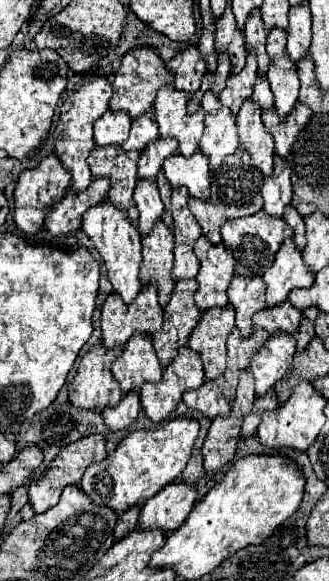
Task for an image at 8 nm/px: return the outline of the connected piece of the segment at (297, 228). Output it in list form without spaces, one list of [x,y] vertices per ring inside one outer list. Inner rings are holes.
[[[289,204],[289,206],[285,208],[285,212],[283,212],[283,220],[293,228],[293,232],[295,232],[293,240],[295,240],[295,244],[297,244],[297,248],[303,250],[303,248],[305,248],[305,226],[303,226],[303,218],[299,216],[299,212],[297,212],[291,204]]]

